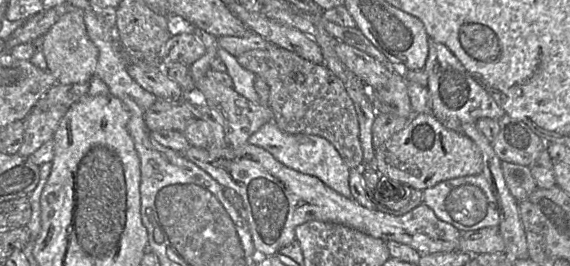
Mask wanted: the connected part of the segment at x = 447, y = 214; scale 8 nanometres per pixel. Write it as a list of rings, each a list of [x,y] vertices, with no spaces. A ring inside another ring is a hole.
[[[481,173],[449,179],[424,190],[423,204],[431,208],[438,219],[453,225],[460,232],[498,227],[500,223],[497,196]]]

